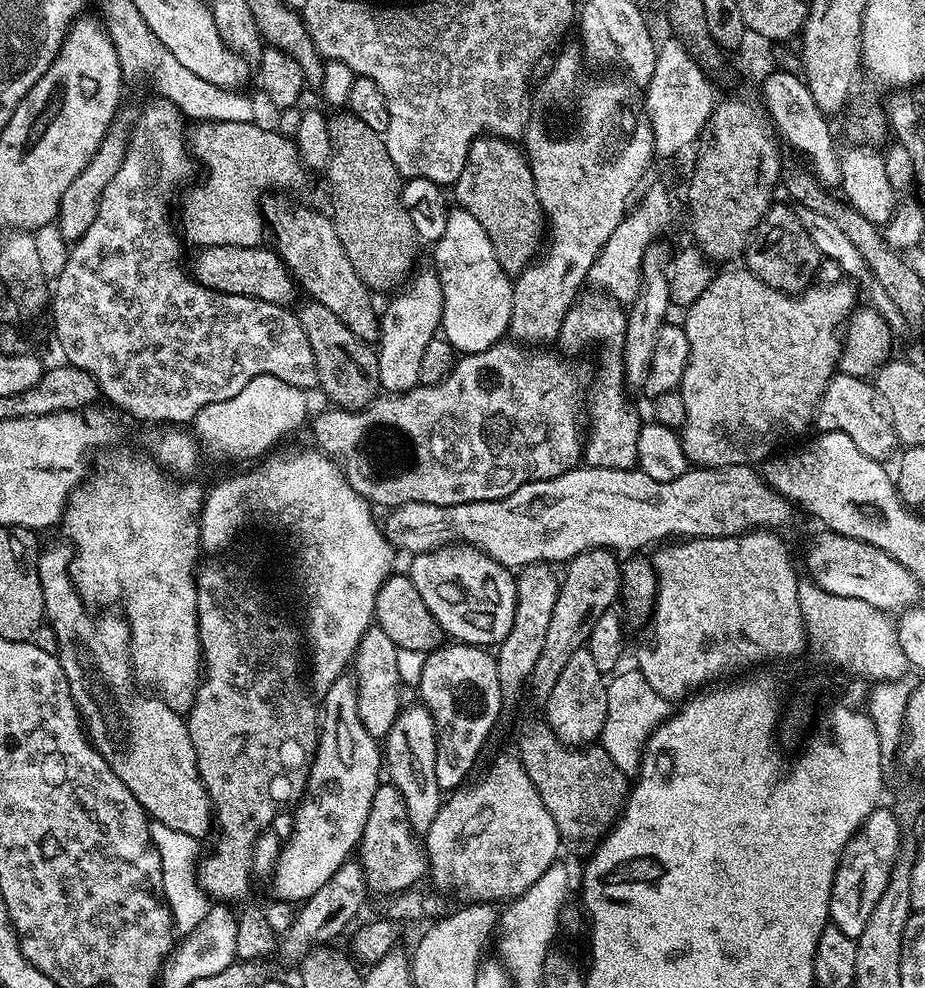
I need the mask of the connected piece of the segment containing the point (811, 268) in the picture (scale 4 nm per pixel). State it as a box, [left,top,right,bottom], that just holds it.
[742,203,822,297]

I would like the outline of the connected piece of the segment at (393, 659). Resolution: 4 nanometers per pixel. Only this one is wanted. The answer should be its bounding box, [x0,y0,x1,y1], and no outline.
[354,626,402,742]

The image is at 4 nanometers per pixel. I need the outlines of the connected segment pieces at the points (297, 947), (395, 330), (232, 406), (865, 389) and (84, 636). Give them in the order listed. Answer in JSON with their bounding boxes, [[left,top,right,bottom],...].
[[278,858,370,962],[375,267,444,394],[194,376,309,458],[814,375,898,461],[36,543,214,838]]

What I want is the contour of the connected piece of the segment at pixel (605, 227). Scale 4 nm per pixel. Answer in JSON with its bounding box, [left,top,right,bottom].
[508,52,654,346]

